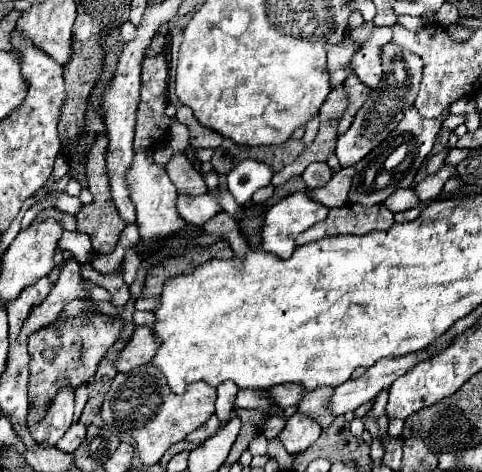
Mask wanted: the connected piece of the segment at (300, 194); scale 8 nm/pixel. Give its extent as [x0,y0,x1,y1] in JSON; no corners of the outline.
[263,191,329,259]

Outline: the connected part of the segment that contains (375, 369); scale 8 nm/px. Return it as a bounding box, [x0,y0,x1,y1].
[331,337,457,415]

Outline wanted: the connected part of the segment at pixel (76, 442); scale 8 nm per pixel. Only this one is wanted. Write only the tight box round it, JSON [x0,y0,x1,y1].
[57,423,87,453]

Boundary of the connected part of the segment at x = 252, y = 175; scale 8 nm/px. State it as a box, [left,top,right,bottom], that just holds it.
[227,159,273,205]

